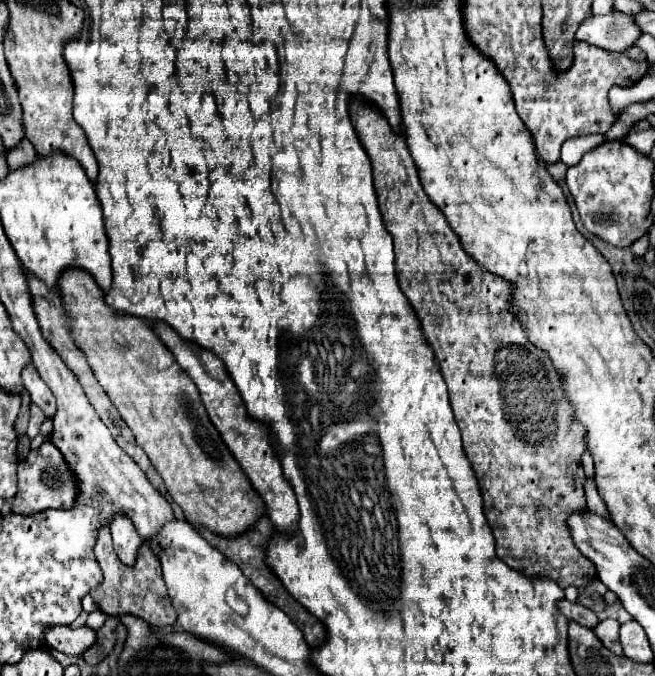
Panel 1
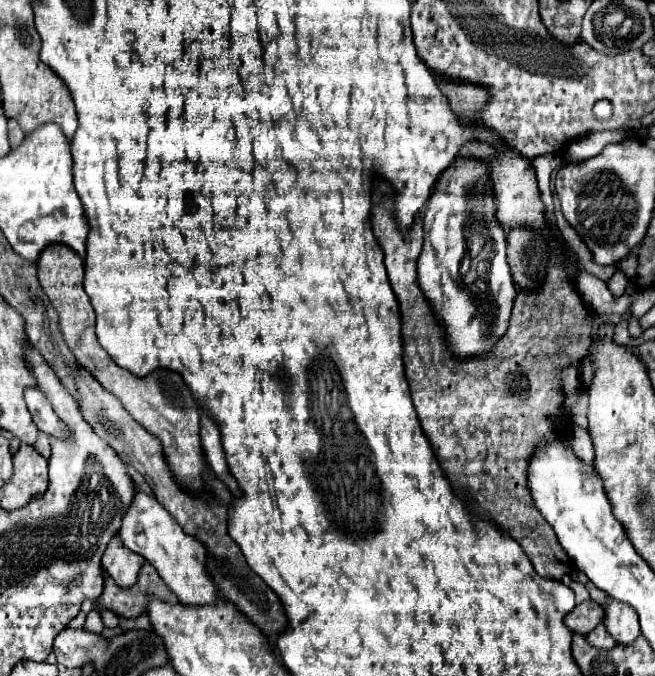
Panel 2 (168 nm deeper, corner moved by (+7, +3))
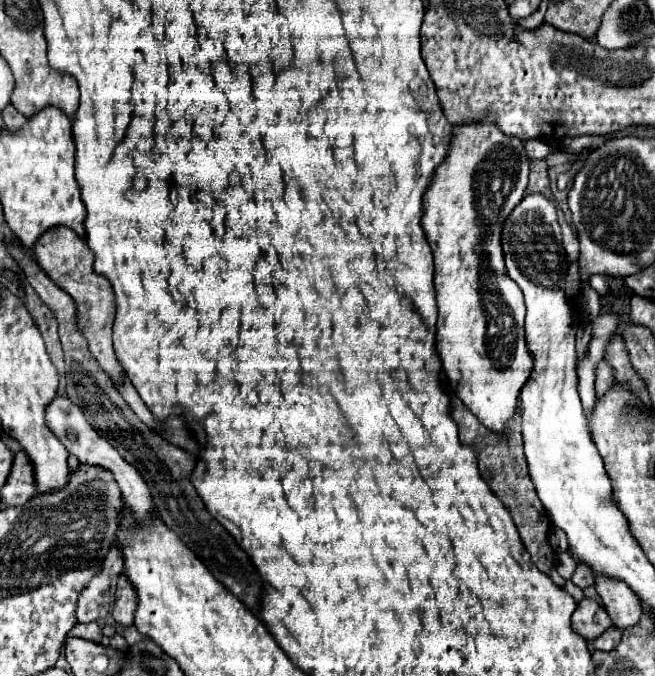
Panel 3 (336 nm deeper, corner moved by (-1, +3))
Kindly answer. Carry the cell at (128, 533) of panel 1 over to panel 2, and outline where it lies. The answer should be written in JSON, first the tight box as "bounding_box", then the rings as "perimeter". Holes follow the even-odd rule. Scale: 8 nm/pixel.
{"bounding_box":[102,534,146,586],"perimeter":[[[114,534],[112,540],[106,546],[106,552],[102,556],[102,566],[108,570],[108,574],[118,582],[118,586],[132,586],[136,582],[136,574],[140,566],[146,560],[140,554],[134,554],[132,550],[124,548],[120,534]]]}

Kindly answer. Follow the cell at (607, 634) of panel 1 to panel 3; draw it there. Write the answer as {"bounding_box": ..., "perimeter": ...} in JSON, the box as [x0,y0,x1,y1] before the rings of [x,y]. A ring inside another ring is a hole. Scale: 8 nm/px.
{"bounding_box":[592,628,622,652],"perimeter":[[[612,628],[612,630],[606,630],[600,638],[592,640],[592,646],[594,646],[596,650],[610,652],[610,650],[614,650],[614,648],[618,646],[620,638],[622,638],[622,630],[620,630],[620,628]]]}

